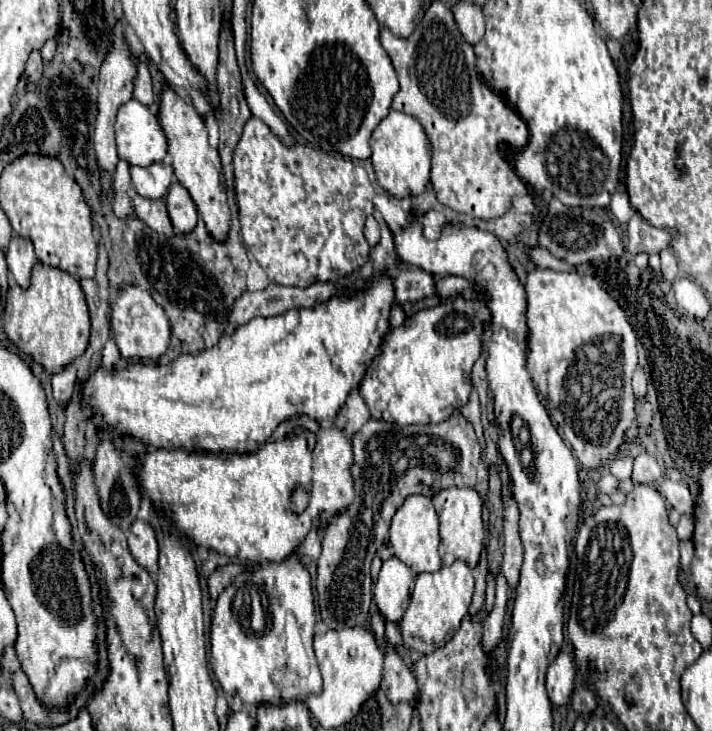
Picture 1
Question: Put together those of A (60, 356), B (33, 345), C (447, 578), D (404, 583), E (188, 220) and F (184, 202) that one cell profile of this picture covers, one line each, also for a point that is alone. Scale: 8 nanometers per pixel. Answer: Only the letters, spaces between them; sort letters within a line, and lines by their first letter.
A B
C
D
E F

